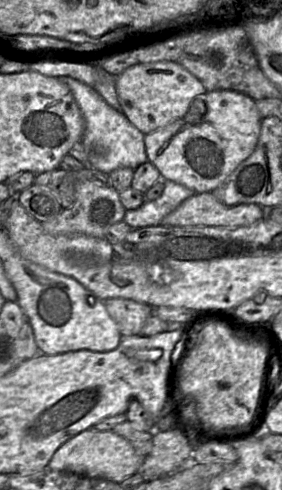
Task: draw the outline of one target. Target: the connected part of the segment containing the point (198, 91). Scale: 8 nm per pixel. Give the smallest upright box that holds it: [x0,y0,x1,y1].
[116,61,206,135]

